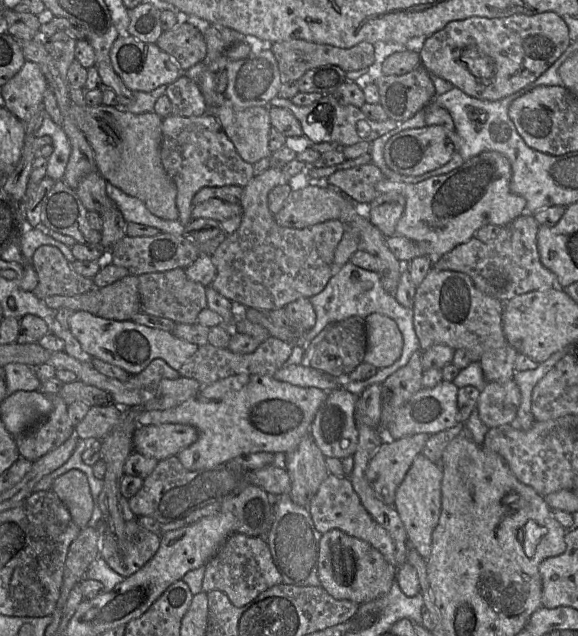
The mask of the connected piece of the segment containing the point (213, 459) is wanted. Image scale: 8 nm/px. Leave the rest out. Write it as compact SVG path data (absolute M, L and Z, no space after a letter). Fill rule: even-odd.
M238 374L204 385L199 392L182 404L167 410L152 410L139 413L138 426L160 425L164 423L186 424L198 432L197 440L177 455L184 468L195 471L210 468L246 454L270 452L283 456L293 451L301 439L309 434L311 423L325 402L328 392L315 387L299 387L278 381L273 376Z

